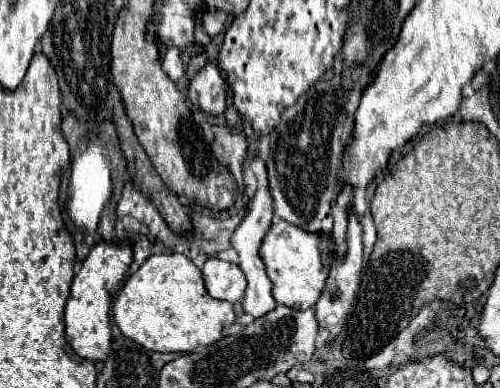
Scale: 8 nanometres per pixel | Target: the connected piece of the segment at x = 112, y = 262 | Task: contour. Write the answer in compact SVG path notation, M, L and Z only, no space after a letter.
M98 242L88 258L82 262L82 268L74 276L70 298L64 308L64 326L66 326L66 340L70 348L84 360L90 362L104 362L110 350L110 302L114 292L120 288L124 274L132 262L132 248L130 246L116 246L108 242Z

